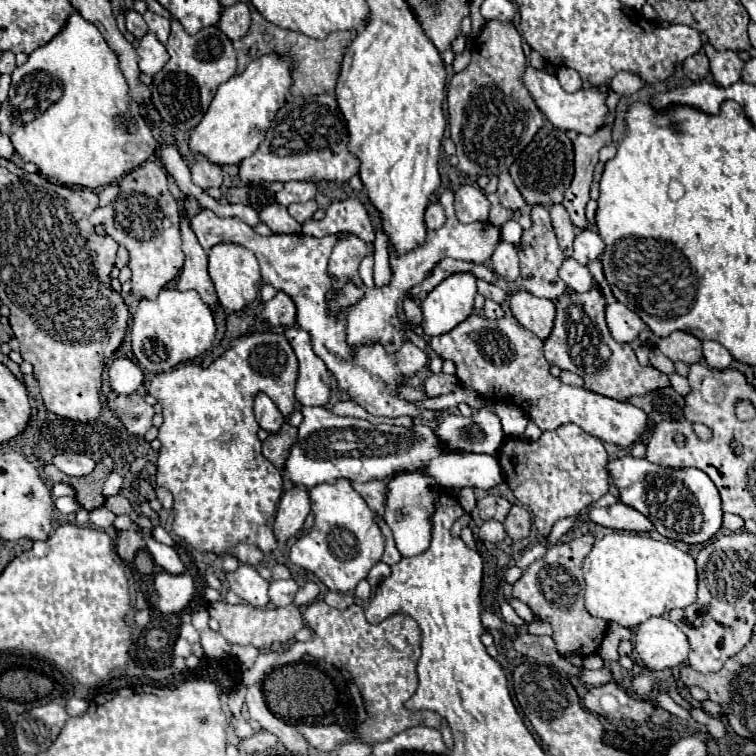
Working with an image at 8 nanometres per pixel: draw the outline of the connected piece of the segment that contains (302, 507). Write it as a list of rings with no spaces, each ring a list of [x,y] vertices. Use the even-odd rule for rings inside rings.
[[[294,486],[288,492],[284,492],[284,496],[280,498],[280,504],[278,504],[276,520],[274,520],[276,540],[286,542],[286,540],[294,538],[302,530],[308,512],[310,512],[310,498],[308,498],[306,490]]]

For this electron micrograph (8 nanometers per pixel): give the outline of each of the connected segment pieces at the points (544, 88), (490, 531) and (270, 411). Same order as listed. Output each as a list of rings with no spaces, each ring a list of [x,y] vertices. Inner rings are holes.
[[[526,66],[524,84],[530,90],[530,94],[532,94],[534,102],[538,104],[538,108],[552,122],[552,126],[556,126],[560,130],[576,130],[578,134],[592,136],[594,132],[598,132],[598,128],[602,128],[602,124],[606,124],[606,116],[608,116],[608,106],[606,106],[608,90],[582,88],[578,92],[566,92],[566,90],[562,90],[562,86],[560,86],[556,76],[546,74],[544,70],[536,70],[532,66]]]
[[[486,520],[482,526],[480,526],[480,532],[478,532],[480,540],[488,540],[488,542],[500,542],[506,538],[506,532],[504,532],[504,526],[496,520]]]
[[[258,394],[256,402],[254,402],[254,414],[256,414],[260,428],[266,430],[268,434],[278,432],[278,428],[282,428],[282,424],[284,424],[284,416],[278,412],[274,402],[264,394]]]

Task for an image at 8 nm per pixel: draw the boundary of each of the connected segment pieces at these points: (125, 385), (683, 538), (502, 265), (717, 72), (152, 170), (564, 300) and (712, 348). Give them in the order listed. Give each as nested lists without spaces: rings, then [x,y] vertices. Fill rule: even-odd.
[[[116,356],[110,364],[110,388],[118,394],[132,394],[140,388],[144,374],[130,356]]]
[[[634,456],[608,460],[606,470],[614,480],[620,502],[642,512],[664,538],[684,544],[704,544],[720,530],[720,494],[714,482],[702,470],[668,468]]]
[[[500,242],[500,244],[498,244],[498,248],[494,250],[490,262],[492,262],[494,272],[496,272],[500,278],[508,280],[508,282],[512,282],[512,280],[516,280],[516,278],[520,276],[520,272],[518,272],[518,254],[516,254],[516,248],[514,248],[512,244],[508,244],[508,242]]]
[[[704,44],[704,52],[710,60],[710,72],[714,74],[714,80],[718,86],[728,88],[730,84],[740,80],[740,70],[744,66],[744,62],[738,58],[736,52],[726,50],[726,52],[718,52],[716,48],[712,48],[712,44]]]
[[[146,160],[144,164],[134,168],[130,174],[126,174],[120,180],[120,194],[106,208],[94,210],[92,216],[90,216],[90,222],[92,222],[92,226],[104,224],[108,236],[114,238],[118,244],[124,244],[128,248],[128,252],[130,252],[128,268],[132,272],[132,278],[130,278],[132,298],[136,298],[136,300],[154,300],[154,296],[158,296],[158,292],[170,280],[174,280],[180,274],[182,264],[184,264],[182,238],[180,238],[180,208],[178,208],[178,202],[174,200],[174,196],[170,196],[166,170],[160,164],[156,164],[154,160]]]
[[[598,284],[590,292],[566,292],[556,302],[556,320],[550,336],[544,340],[546,360],[562,370],[576,372],[584,378],[584,388],[624,402],[630,396],[642,396],[650,390],[668,386],[668,376],[652,366],[642,366],[630,344],[616,342],[606,326],[606,298]]]
[[[704,340],[702,342],[702,354],[704,354],[704,360],[710,368],[718,368],[718,370],[724,370],[730,366],[730,362],[734,360],[732,354],[718,342],[712,342],[712,340]]]

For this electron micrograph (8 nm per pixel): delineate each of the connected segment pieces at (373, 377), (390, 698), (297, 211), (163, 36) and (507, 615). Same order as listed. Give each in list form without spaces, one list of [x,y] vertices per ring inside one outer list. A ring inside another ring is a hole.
[[[200,210],[194,218],[190,218],[190,228],[194,228],[194,234],[204,250],[210,250],[212,246],[220,242],[232,242],[248,248],[258,258],[262,280],[266,284],[272,284],[274,288],[286,292],[296,302],[296,326],[310,332],[312,336],[312,348],[314,352],[326,362],[326,368],[336,376],[342,390],[346,390],[362,408],[366,408],[374,416],[386,416],[386,418],[398,418],[398,416],[422,416],[426,420],[434,420],[440,416],[440,412],[434,410],[418,410],[412,402],[406,402],[402,398],[396,398],[392,394],[396,380],[400,384],[400,378],[414,376],[420,368],[426,366],[428,358],[426,354],[414,346],[410,340],[406,340],[398,354],[386,354],[380,344],[372,346],[360,346],[356,350],[350,350],[346,344],[346,328],[344,328],[344,316],[342,308],[348,304],[354,304],[358,298],[362,298],[362,290],[356,288],[352,282],[348,282],[342,288],[342,294],[334,302],[326,302],[326,292],[330,290],[332,278],[326,272],[330,248],[336,244],[340,234],[324,236],[324,238],[312,238],[304,234],[272,234],[268,238],[258,236],[254,228],[244,224],[238,218],[218,218],[210,210]]]
[[[318,600],[306,608],[304,618],[314,630],[314,638],[310,642],[296,642],[288,648],[288,652],[282,654],[260,652],[254,666],[244,672],[246,686],[260,684],[272,668],[294,664],[304,654],[310,654],[314,658],[324,658],[326,664],[336,666],[346,678],[348,690],[356,704],[356,730],[360,740],[368,744],[384,742],[418,724],[440,728],[442,718],[436,712],[412,714],[404,708],[404,702],[418,688],[416,664],[420,658],[420,628],[410,616],[394,614],[380,624],[370,624],[358,604],[352,604],[346,610],[338,610]],[[358,696],[362,696],[362,700],[358,700]]]
[[[310,200],[310,202],[305,202],[302,204],[291,204],[288,207],[288,212],[290,212],[290,214],[298,220],[298,222],[304,222],[306,218],[312,218],[316,210],[318,210],[316,200]]]
[[[150,10],[144,14],[144,20],[146,20],[146,24],[148,24],[148,30],[154,32],[156,38],[158,38],[162,44],[166,44],[168,36],[170,36],[170,22],[168,22],[166,18],[150,12]]]
[[[502,604],[500,606],[500,612],[502,612],[502,618],[504,618],[504,622],[510,622],[510,624],[514,624],[514,626],[518,626],[518,628],[522,628],[526,622],[524,620],[520,620],[518,616],[516,616],[516,612],[512,610],[512,606],[510,604]]]

